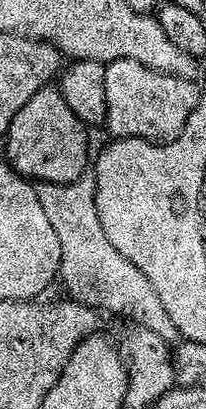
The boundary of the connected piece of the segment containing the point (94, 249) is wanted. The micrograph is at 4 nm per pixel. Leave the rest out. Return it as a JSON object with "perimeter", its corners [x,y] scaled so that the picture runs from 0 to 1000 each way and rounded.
{"perimeter":[[[417,428],[388,433],[340,452],[223,452],[214,447],[175,455],[189,477],[189,496],[223,521],[233,540],[267,575],[286,575],[286,604],[306,604],[291,633],[291,689],[316,692],[335,716],[330,724],[456,760],[529,760],[539,765],[597,765],[646,770],[646,790],[689,804],[723,807],[791,829],[825,848],[893,841],[893,824],[869,800],[830,782],[791,731],[733,694],[733,682],[699,672],[675,653],[655,653],[631,636],[602,631],[578,611],[549,601],[539,584],[519,584],[519,565],[500,565],[500,545],[481,545],[481,516],[471,513],[471,438],[466,430]]]}

